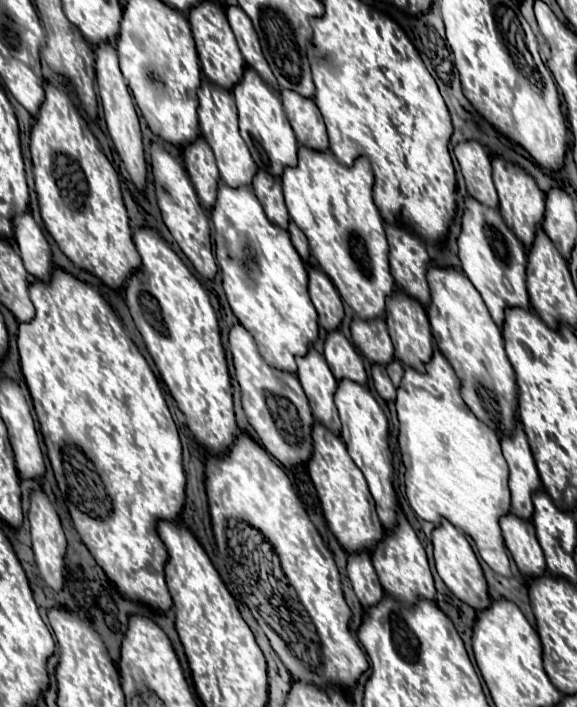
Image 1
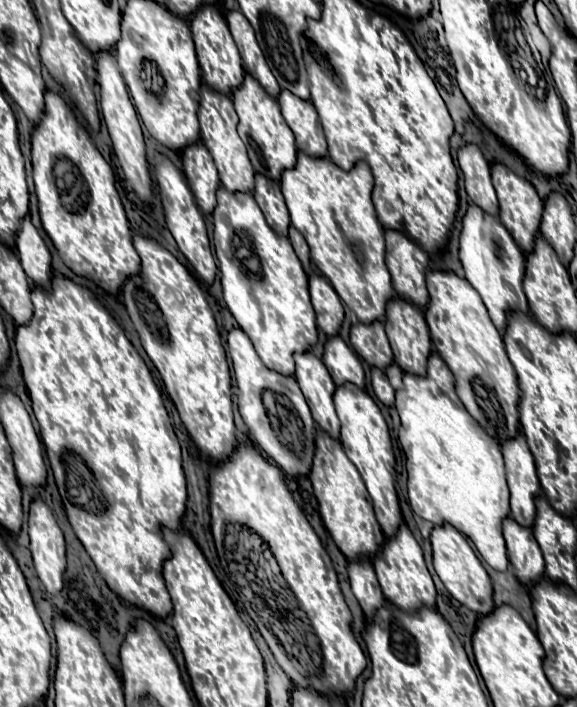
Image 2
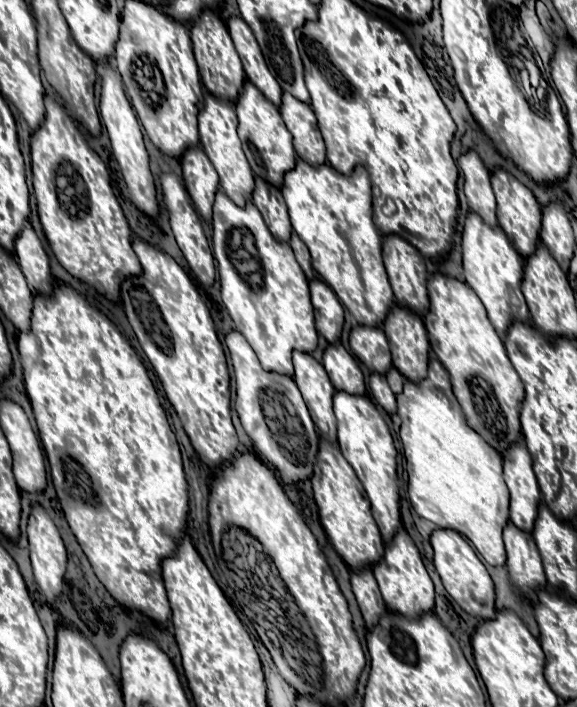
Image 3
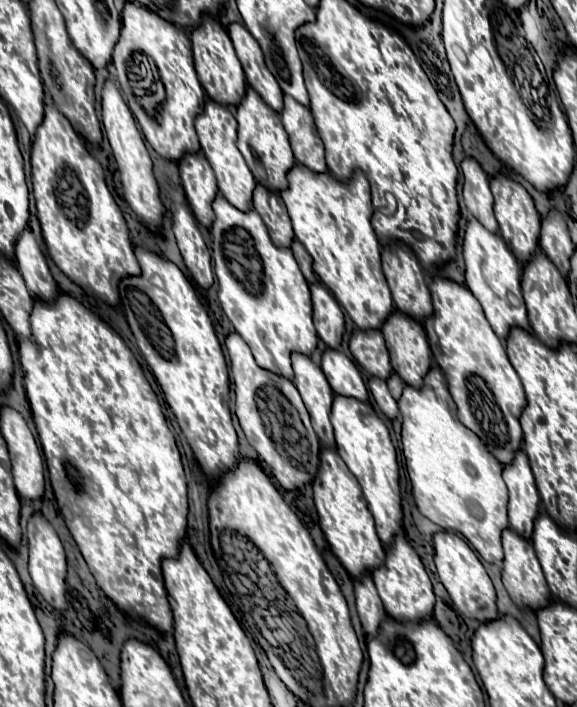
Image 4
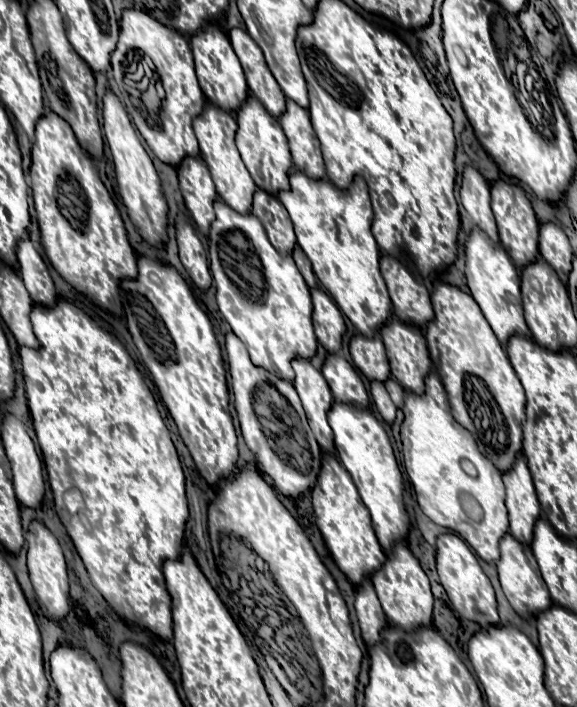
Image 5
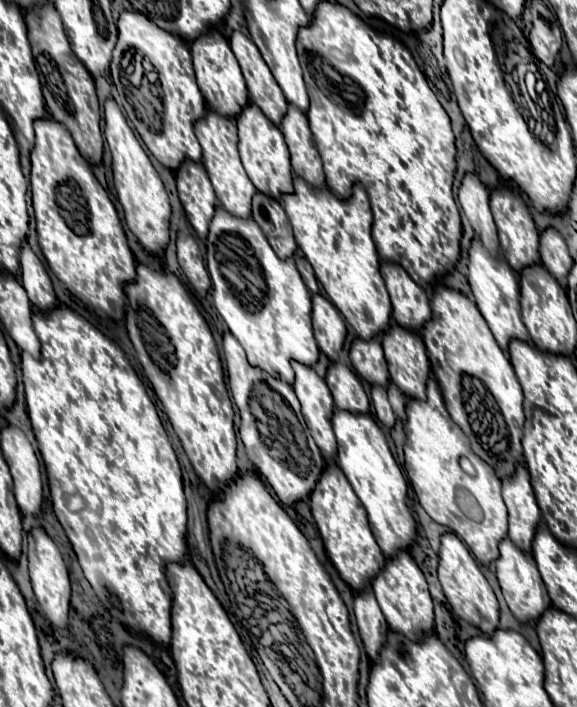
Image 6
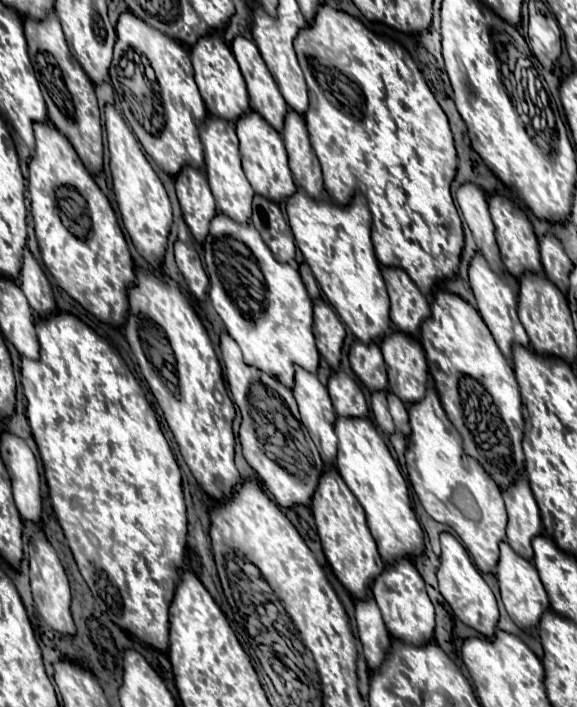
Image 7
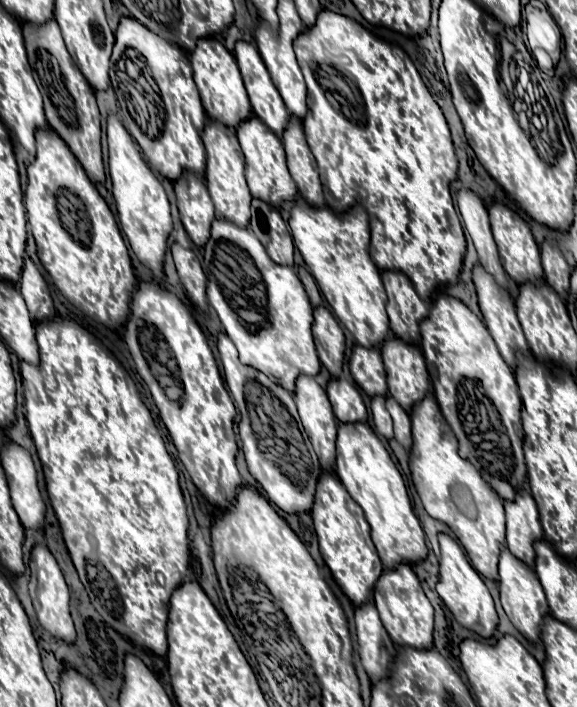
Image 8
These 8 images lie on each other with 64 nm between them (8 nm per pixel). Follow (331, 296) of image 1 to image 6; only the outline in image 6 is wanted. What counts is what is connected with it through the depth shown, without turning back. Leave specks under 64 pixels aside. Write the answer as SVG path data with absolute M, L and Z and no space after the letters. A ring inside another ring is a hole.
M314 294L312 304L314 304L312 322L314 322L316 342L330 360L336 360L346 336L346 324L340 312L334 308L334 304L324 296Z

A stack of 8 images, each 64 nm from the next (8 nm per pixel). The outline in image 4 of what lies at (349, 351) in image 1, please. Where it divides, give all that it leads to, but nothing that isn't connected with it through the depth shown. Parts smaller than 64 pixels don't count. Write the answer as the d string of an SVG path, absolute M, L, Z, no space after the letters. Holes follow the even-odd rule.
M328 348L322 356L322 370L326 372L326 378L336 394L358 398L362 402L368 400L368 390L360 370L344 352Z

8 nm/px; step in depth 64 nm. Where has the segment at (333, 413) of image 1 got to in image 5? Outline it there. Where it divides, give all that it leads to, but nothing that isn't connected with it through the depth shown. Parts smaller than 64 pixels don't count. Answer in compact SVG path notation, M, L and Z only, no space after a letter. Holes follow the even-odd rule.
M294 358L292 360L292 368L296 372L294 378L294 386L300 394L302 406L306 410L308 416L308 424L318 440L318 444L322 446L324 452L332 452L334 454L334 436L332 430L328 426L328 410L334 404L332 392L322 376L320 370L316 370L310 360L304 358Z

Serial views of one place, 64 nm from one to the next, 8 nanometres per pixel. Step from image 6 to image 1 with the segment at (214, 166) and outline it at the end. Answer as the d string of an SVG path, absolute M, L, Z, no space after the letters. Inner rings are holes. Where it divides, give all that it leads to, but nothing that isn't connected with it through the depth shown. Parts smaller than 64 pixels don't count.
M204 80L200 90L198 90L198 100L200 100L200 106L198 106L200 130L202 130L202 136L206 138L206 142L214 150L222 180L226 184L230 184L232 188L252 184L252 178L254 178L258 168L256 168L256 164L250 156L250 150L248 150L246 142L242 140L242 136L238 132L238 114L236 114L236 104L234 104L232 92L224 90L224 88L218 88L210 80Z

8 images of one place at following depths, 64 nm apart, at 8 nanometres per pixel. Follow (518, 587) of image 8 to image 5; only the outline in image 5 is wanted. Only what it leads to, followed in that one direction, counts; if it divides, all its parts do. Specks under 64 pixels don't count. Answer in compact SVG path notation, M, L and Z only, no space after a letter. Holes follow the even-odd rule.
M504 534L504 538L500 540L500 562L498 562L498 576L500 576L500 584L502 590L508 598L508 602L512 604L512 608L522 616L534 616L538 612L542 612L542 608L550 608L552 598L550 592L540 576L540 568L536 564L536 558L532 556L530 546L518 544L518 540L514 540L510 534Z

